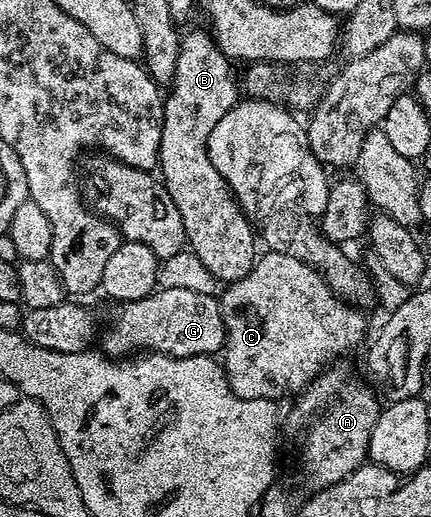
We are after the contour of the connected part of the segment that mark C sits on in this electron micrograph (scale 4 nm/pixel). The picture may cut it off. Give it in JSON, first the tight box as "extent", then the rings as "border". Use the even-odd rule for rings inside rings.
{"extent":[220,251,366,402],"border":[[[267,251],[266,256],[259,255],[254,261],[254,269],[251,270],[244,278],[233,281],[229,285],[230,288],[226,293],[223,291],[220,296],[220,303],[222,305],[222,316],[226,320],[226,343],[224,351],[220,356],[220,363],[226,370],[226,377],[228,378],[228,386],[240,398],[245,400],[273,400],[275,402],[281,401],[281,396],[286,396],[289,392],[293,394],[301,393],[306,385],[312,383],[319,374],[321,374],[327,366],[333,365],[337,356],[346,356],[362,339],[366,336],[366,320],[357,312],[359,310],[353,303],[339,297],[334,293],[328,282],[317,269],[313,266],[300,262],[300,258],[292,258],[288,254],[280,254],[279,252]],[[294,291],[298,295],[298,301],[294,304],[294,309],[289,312],[286,309],[286,292]],[[314,303],[315,312],[309,308],[308,305]]]}

